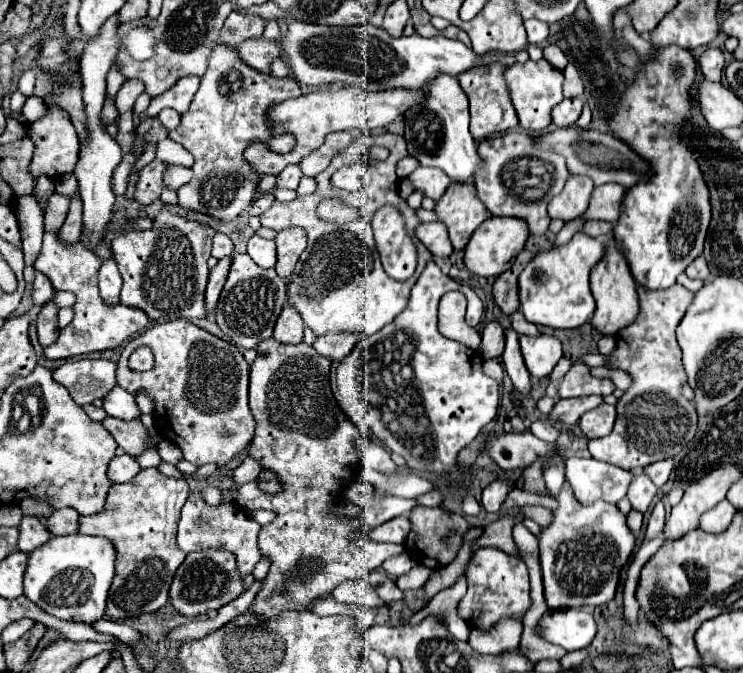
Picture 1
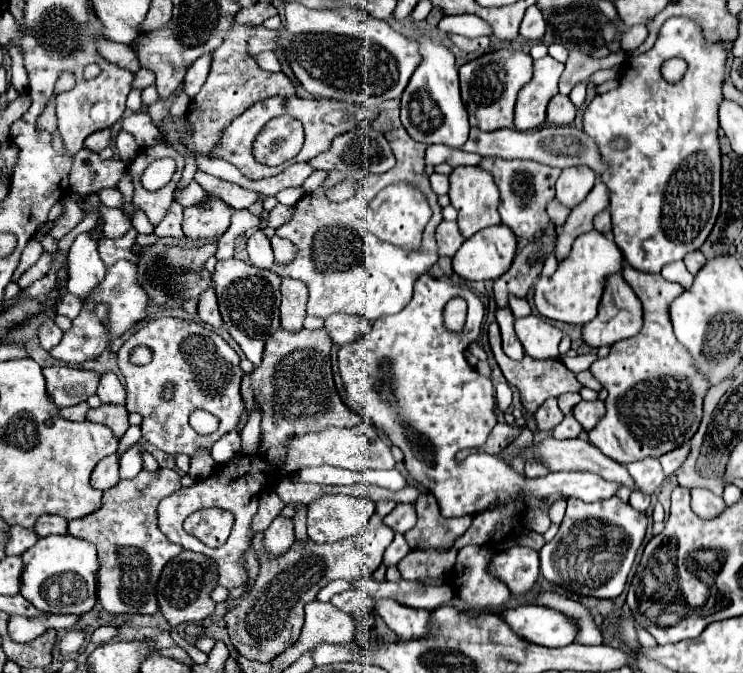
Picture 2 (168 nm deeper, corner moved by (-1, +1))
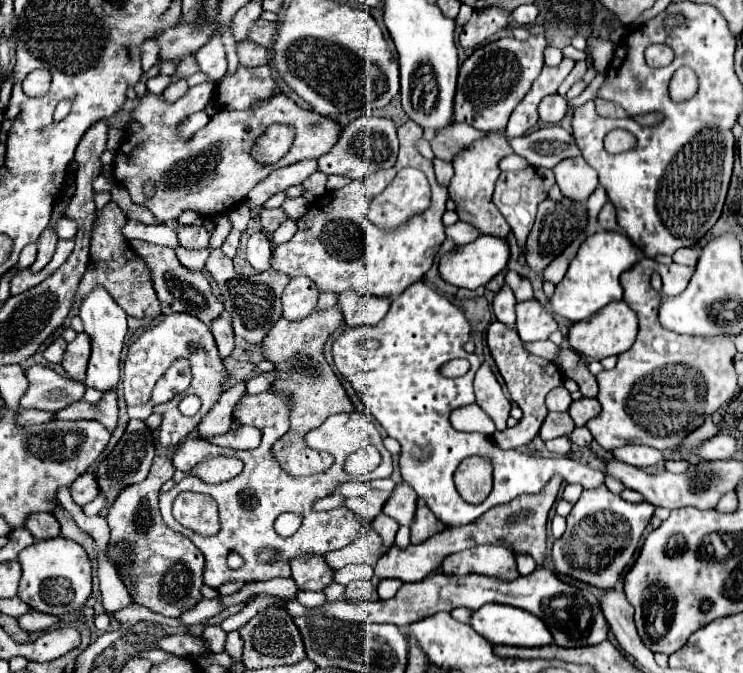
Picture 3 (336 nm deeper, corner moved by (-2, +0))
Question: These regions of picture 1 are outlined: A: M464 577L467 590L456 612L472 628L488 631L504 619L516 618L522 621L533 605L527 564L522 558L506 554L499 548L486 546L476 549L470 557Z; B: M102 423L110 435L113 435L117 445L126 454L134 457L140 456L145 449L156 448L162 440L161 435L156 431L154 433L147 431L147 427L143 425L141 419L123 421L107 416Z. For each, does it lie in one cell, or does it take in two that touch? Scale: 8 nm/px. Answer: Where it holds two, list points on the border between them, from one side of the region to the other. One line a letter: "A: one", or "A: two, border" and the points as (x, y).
A: one
B: one

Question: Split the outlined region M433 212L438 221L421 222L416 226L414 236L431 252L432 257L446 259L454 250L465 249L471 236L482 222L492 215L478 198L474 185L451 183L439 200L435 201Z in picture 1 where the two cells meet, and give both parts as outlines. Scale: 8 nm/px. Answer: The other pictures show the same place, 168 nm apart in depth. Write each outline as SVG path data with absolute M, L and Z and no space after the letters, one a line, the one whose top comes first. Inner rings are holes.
M451 183L433 212L438 222L445 224L454 250L465 249L471 236L482 222L492 215L478 198L474 185Z
M438 221L421 222L416 226L414 236L431 252L432 257L446 259L454 251L445 224Z

